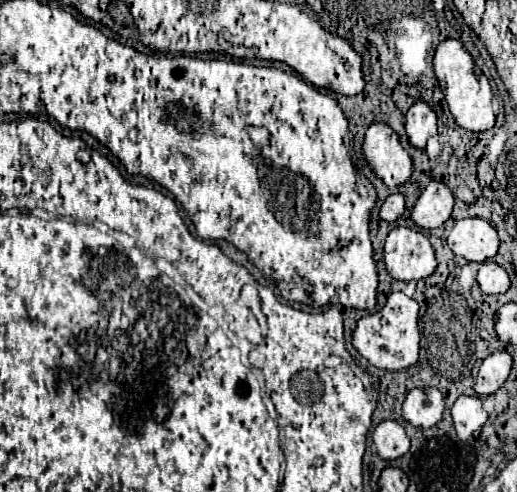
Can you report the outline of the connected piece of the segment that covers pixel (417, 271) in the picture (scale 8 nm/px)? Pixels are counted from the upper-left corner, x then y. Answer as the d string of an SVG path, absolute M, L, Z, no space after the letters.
M396 226L390 230L384 244L386 270L394 280L422 280L428 278L438 262L430 240L412 228Z

